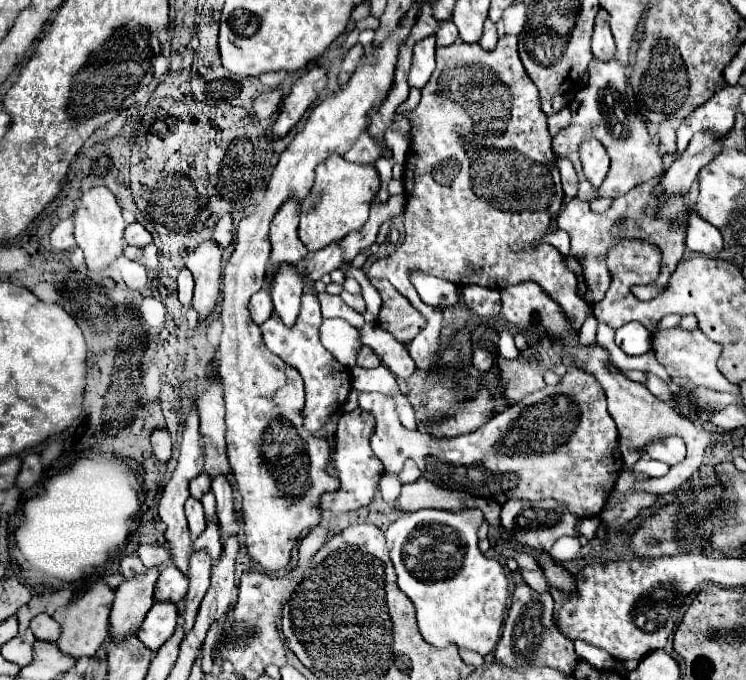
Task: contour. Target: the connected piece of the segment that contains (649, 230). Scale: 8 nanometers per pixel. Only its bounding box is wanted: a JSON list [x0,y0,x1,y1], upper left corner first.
[557,176,691,304]

